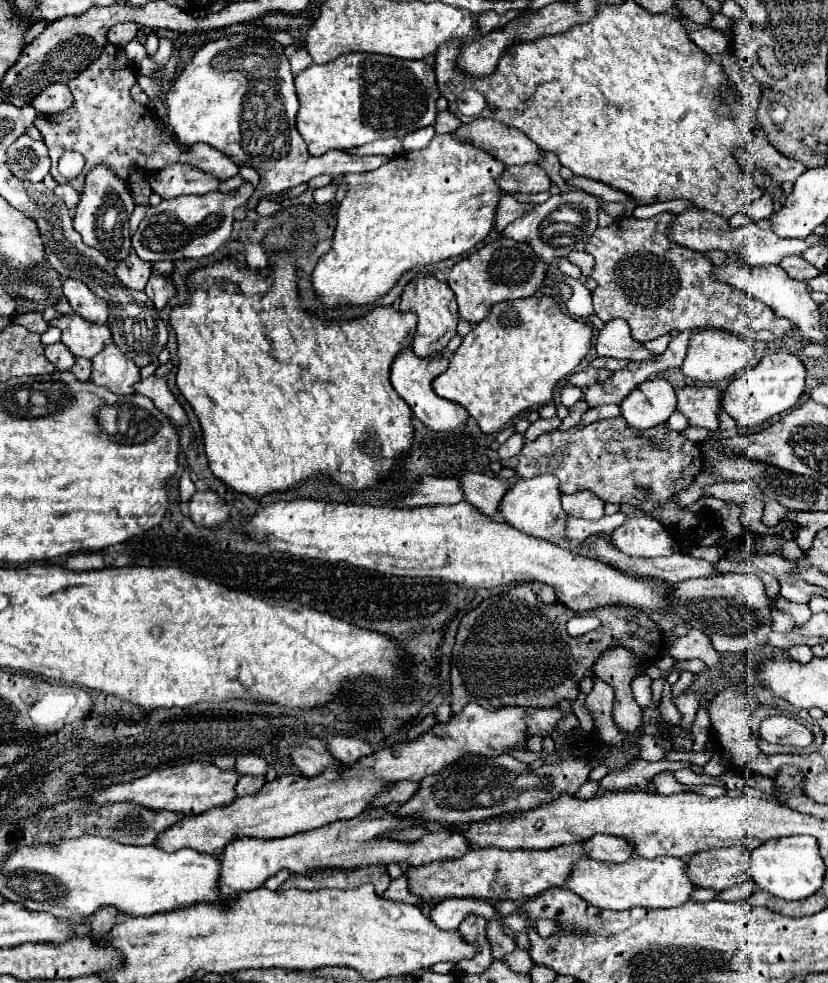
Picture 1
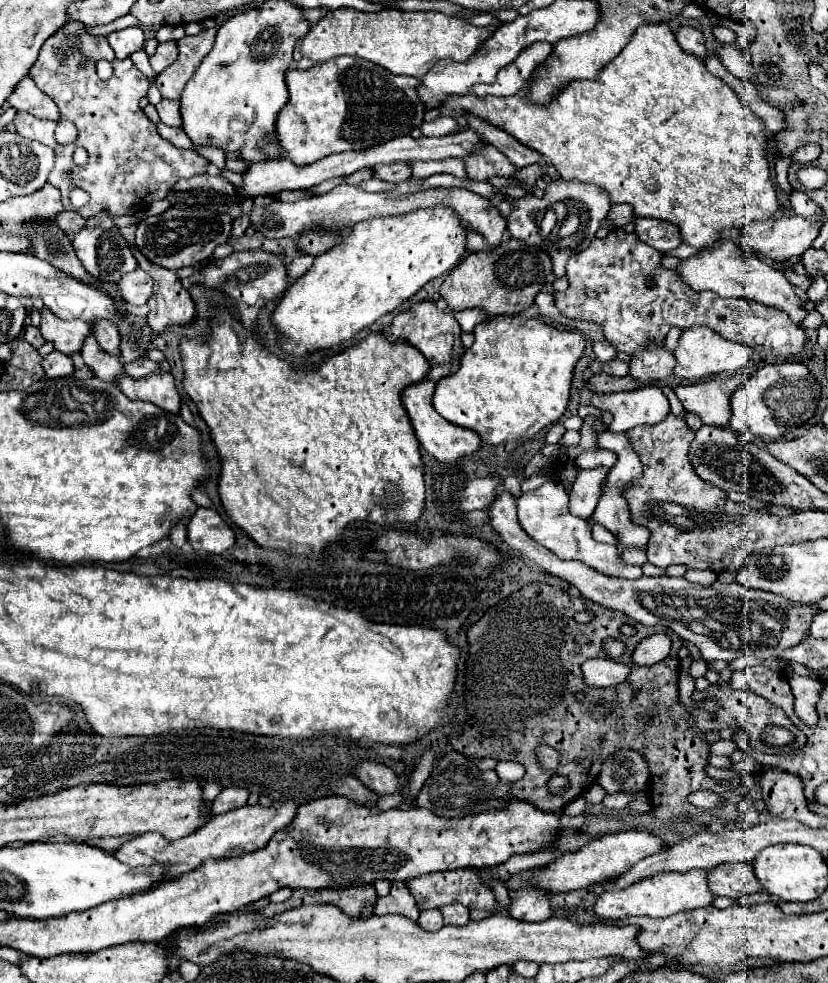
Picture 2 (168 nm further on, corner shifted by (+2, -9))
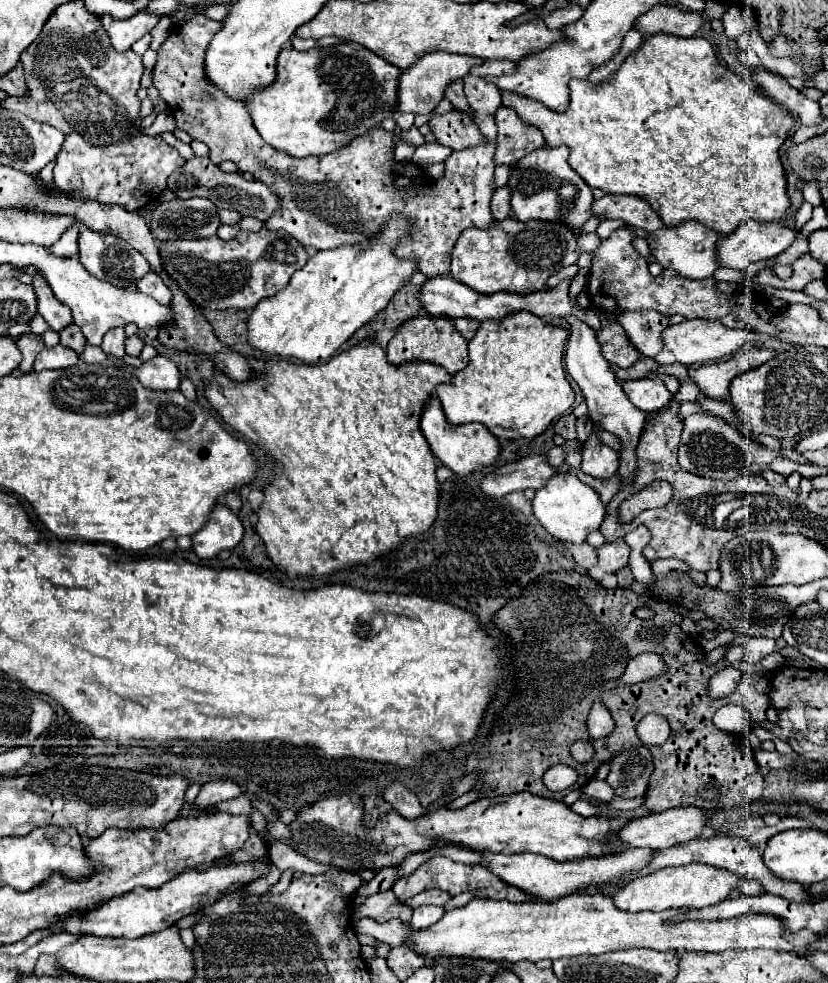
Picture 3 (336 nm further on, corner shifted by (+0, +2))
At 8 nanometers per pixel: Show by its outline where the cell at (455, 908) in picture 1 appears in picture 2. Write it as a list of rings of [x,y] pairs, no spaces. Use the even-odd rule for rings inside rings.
[[[423,910],[421,916],[419,916],[419,920],[417,920],[417,924],[421,928],[429,930],[429,932],[437,932],[437,930],[441,930],[445,926],[445,920],[443,920],[443,916],[441,916],[439,910]]]

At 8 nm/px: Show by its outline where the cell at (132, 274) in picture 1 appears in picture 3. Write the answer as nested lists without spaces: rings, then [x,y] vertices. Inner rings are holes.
[[[147,273],[143,279],[137,281],[137,287],[141,293],[153,297],[161,305],[171,305],[171,301],[173,301],[171,289],[163,283],[163,279],[157,273]]]

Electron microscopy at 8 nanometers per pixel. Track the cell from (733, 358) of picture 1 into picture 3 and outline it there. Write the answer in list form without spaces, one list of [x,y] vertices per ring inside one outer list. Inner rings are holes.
[[[687,319],[679,325],[671,325],[663,331],[663,349],[655,355],[657,363],[669,365],[669,363],[707,363],[717,361],[725,355],[731,355],[741,349],[747,342],[756,342],[759,339],[770,338],[766,334],[752,332],[747,329],[727,329],[719,321],[703,321],[703,319]]]

